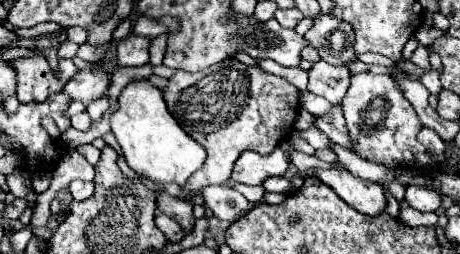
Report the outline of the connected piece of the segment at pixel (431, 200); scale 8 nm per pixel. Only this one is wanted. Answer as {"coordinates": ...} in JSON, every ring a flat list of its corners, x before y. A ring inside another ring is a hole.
{"coordinates":[[407,186,405,202,419,212,435,212,441,206,441,194,421,186]]}

